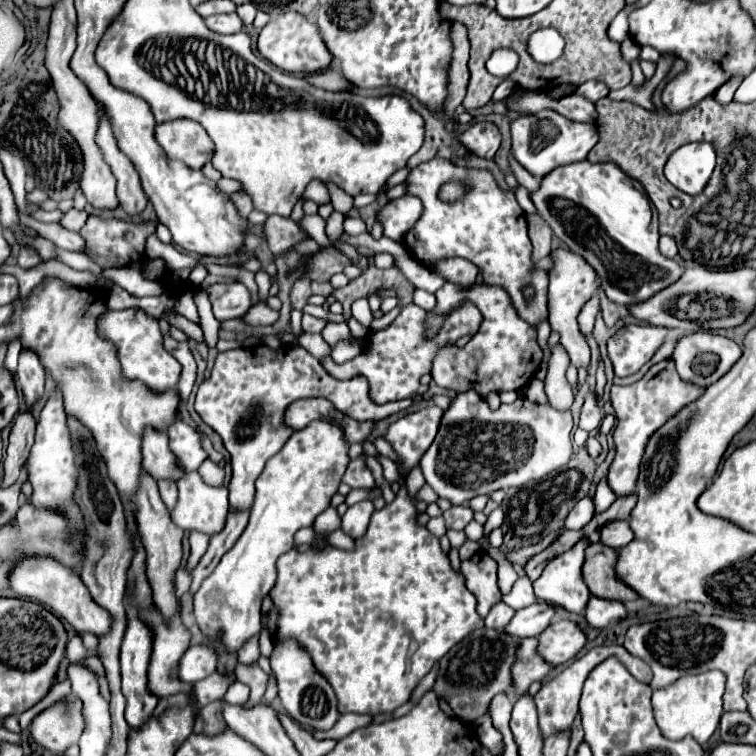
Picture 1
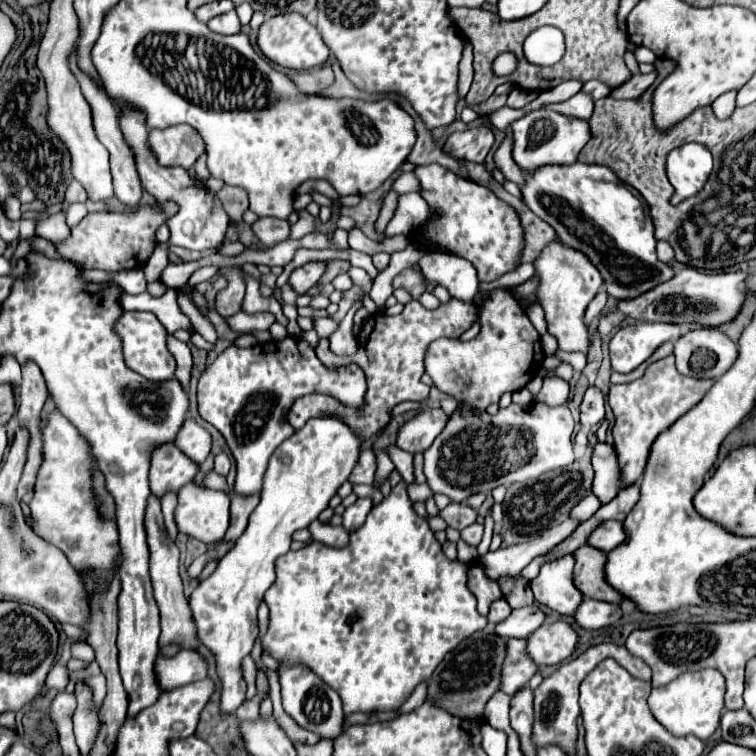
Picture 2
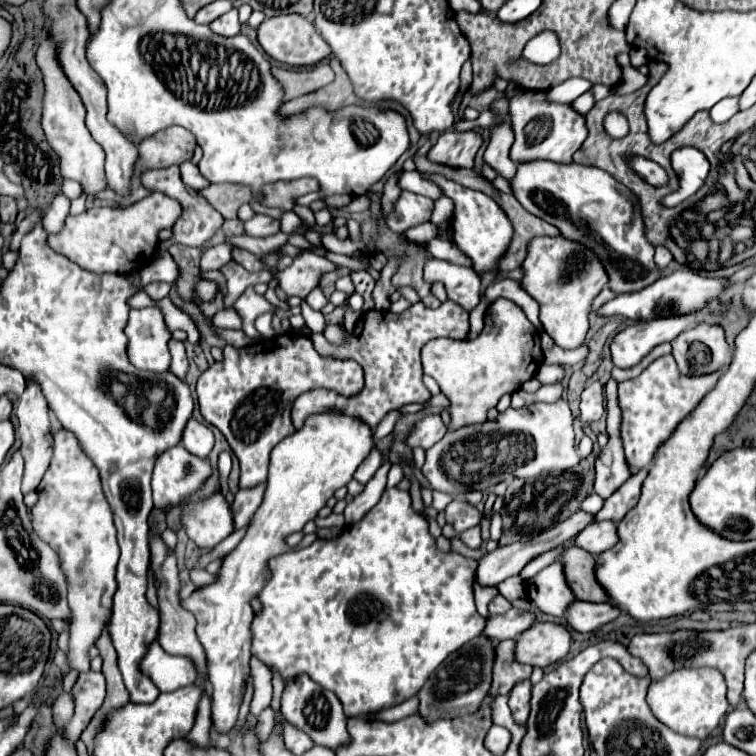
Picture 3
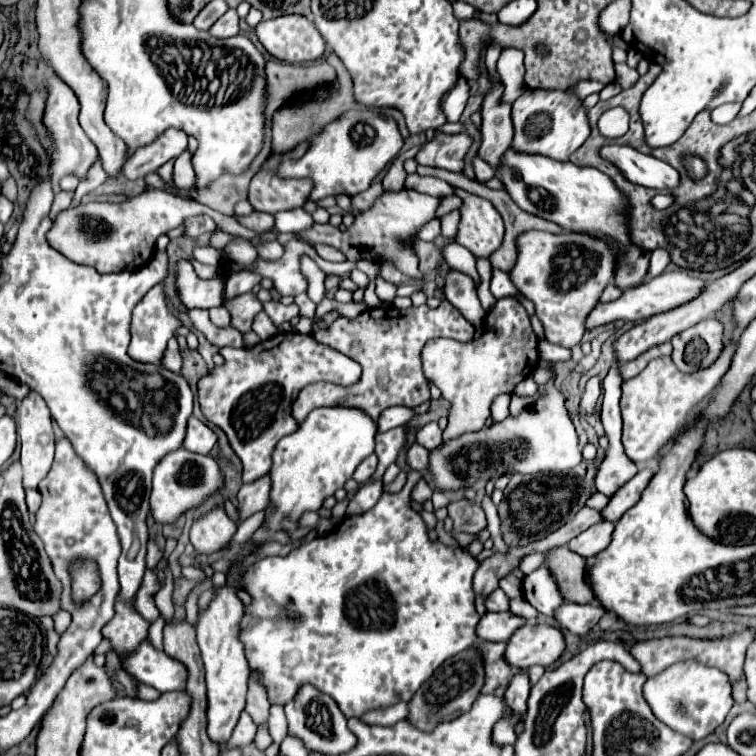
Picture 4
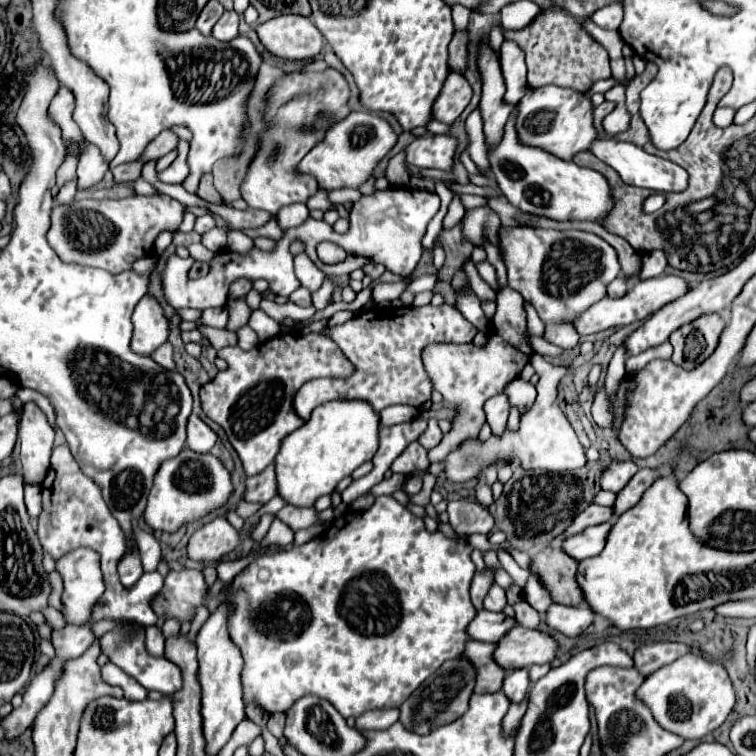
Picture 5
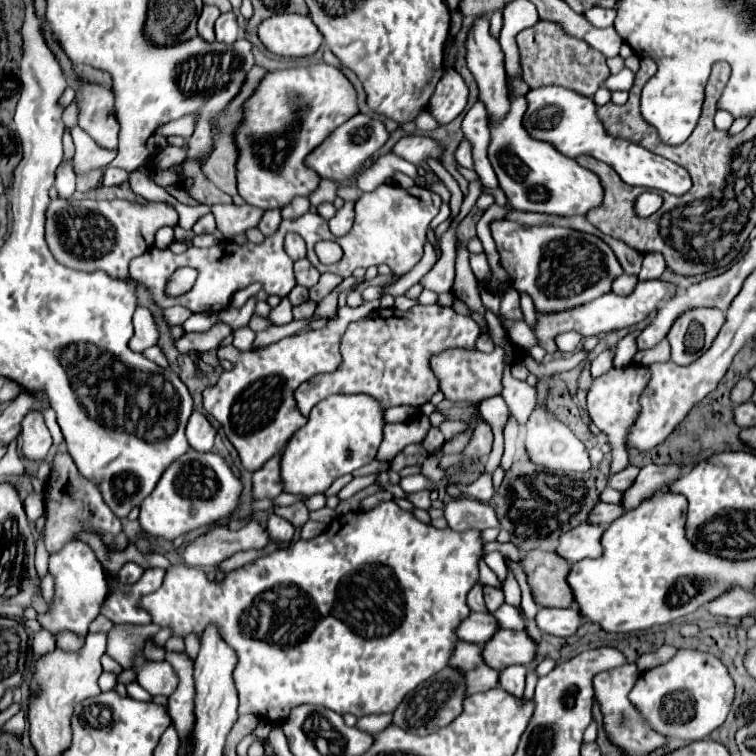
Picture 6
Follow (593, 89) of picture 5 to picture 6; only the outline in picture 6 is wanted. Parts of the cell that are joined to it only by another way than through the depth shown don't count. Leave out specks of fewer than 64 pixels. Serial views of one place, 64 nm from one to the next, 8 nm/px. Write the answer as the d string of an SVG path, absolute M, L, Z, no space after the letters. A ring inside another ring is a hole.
M624 68L613 78L610 76L606 82L604 82L604 88L608 88L610 91L625 90L629 91L632 87L635 79L635 74L628 68Z

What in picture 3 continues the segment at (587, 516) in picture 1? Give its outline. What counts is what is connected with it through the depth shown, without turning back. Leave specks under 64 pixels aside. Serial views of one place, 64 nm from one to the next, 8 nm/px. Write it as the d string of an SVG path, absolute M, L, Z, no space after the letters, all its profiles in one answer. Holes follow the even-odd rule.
M590 494L590 496L580 504L580 510L582 510L582 512L596 514L596 512L602 508L602 504L604 504L604 500L602 500L602 498L598 498L596 494Z

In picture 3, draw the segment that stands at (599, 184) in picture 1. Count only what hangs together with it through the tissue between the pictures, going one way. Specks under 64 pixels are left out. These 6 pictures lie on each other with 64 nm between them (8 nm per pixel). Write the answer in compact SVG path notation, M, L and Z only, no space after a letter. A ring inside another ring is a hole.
M536 160L518 164L518 172L510 184L514 196L528 212L550 222L564 238L586 246L600 258L610 278L608 284L612 292L638 292L664 276L664 272L654 264L654 246L646 238L646 224L632 226L636 212L632 194L618 186L614 176L606 170L576 162L554 164L550 160Z

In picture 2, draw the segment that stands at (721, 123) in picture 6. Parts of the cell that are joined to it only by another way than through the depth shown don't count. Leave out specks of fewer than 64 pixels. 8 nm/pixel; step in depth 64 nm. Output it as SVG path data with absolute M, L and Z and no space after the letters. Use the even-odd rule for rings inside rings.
M732 90L732 92L724 92L722 96L718 96L718 98L712 102L714 114L722 114L724 118L728 118L728 116L732 114L732 110L736 108L734 100L736 100L736 92L734 92L734 90Z

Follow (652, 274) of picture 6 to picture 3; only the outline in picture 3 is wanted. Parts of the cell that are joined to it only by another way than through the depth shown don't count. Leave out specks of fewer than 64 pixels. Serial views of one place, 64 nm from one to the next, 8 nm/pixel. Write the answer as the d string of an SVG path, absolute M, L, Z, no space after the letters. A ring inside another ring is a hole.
M656 246L656 256L654 256L654 262L656 262L656 266L658 268L666 268L668 266L668 262L672 260L672 254L670 254L670 250L666 248L666 246Z

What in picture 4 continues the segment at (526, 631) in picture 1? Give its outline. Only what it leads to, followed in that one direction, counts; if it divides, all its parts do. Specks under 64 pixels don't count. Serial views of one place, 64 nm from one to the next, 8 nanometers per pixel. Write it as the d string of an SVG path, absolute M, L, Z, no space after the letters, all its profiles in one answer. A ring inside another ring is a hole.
M488 612L480 618L478 638L488 642L506 642L514 634L514 630L518 630L524 624L526 620L512 612L500 612L500 614Z

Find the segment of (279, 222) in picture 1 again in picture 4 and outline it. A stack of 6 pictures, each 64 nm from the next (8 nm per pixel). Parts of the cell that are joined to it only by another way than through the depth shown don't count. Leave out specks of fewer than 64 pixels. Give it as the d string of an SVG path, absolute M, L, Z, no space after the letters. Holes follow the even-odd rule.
M252 212L250 216L244 216L244 218L236 216L236 220L238 220L242 226L246 226L246 228L250 228L250 230L254 230L254 232L260 232L260 234L274 230L274 216L272 216L272 214Z

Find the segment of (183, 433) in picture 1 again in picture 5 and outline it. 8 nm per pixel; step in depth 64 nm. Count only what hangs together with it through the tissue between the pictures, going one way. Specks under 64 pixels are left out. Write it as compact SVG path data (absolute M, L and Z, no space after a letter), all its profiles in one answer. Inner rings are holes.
M196 414L188 418L188 438L186 438L186 448L206 454L210 448L216 444L218 436L206 422L202 422Z

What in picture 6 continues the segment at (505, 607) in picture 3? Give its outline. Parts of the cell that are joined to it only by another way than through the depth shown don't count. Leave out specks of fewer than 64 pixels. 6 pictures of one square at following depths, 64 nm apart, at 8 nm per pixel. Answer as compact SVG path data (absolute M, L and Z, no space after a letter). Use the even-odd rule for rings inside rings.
M486 586L484 588L484 600L486 600L486 608L490 614L494 614L494 610L498 610L498 606L504 604L504 592L500 588L494 586Z

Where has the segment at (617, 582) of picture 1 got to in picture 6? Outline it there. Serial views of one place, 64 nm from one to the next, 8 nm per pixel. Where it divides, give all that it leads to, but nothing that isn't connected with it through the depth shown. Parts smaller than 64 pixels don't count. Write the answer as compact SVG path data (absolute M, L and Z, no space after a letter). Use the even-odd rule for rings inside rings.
M530 550L520 564L528 574L528 584L532 588L532 596L538 606L554 606L554 608L576 606L574 592L566 580L570 572L568 560L564 560L554 552Z

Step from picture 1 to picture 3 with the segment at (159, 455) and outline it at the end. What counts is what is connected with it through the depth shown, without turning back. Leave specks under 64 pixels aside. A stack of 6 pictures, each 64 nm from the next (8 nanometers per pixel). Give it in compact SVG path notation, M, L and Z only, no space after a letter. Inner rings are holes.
M176 444L172 450L162 452L156 458L154 464L154 474L152 474L152 492L154 492L154 508L156 510L166 510L168 506L178 506L184 496L190 496L194 490L200 488L200 484L210 476L212 468L206 460L200 460L192 456L184 446Z

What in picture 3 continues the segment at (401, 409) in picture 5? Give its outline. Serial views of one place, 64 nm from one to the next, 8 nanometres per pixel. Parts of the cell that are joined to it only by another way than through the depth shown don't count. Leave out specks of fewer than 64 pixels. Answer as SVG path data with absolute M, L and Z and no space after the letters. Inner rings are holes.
M392 410L380 424L378 424L378 428L374 430L374 442L378 442L380 438L384 438L384 436L388 436L390 432L392 432L392 428L394 428L394 424L396 424L396 420L400 418L400 414L396 412L396 410Z

